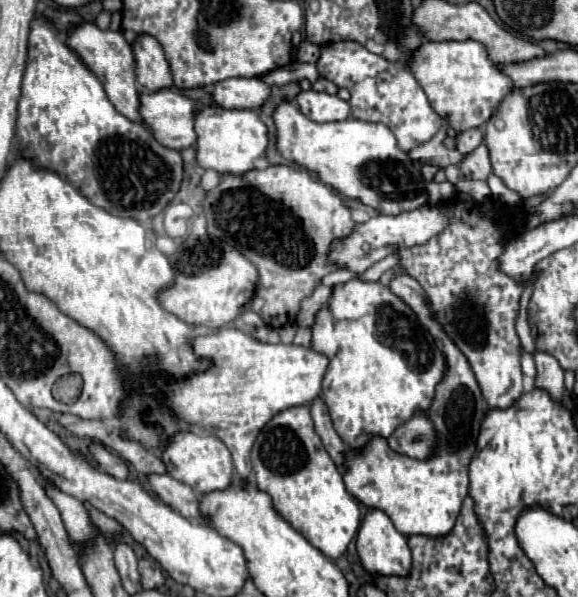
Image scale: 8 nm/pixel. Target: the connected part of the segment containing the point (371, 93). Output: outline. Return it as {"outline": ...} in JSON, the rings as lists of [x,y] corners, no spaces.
{"outline":[[[347,40],[321,46],[317,70],[323,78],[351,92],[349,104],[353,118],[381,122],[389,126],[389,130],[397,138],[397,146],[403,152],[409,152],[423,142],[429,142],[441,128],[441,116],[433,110],[417,80],[399,62],[389,62],[383,56],[371,54],[365,46],[357,42]]]}

